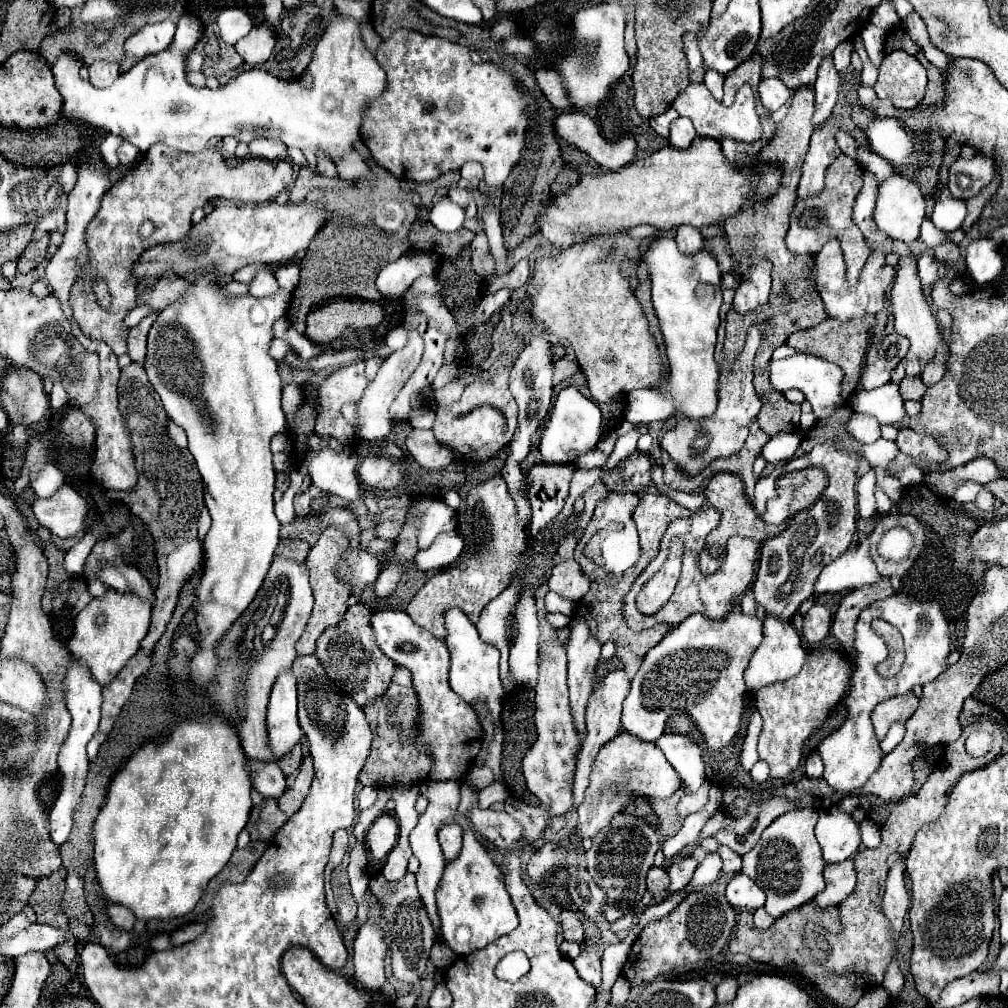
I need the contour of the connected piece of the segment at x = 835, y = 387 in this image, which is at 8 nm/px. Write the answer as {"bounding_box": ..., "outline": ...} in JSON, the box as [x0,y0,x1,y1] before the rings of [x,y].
{"bounding_box":[769,354,843,420],"outline":[[[795,354],[791,358],[783,360],[771,360],[769,362],[769,380],[773,390],[785,392],[791,388],[797,388],[805,394],[805,398],[813,406],[813,414],[823,420],[827,418],[833,410],[837,410],[843,400],[841,400],[841,380],[843,380],[843,370],[837,364],[831,364],[823,358],[811,356],[811,354]]]}

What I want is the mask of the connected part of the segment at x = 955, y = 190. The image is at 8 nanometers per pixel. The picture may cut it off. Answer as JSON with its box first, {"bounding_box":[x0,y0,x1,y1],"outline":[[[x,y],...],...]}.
{"bounding_box":[949,154,995,198],"outline":[[[975,154],[973,158],[959,156],[949,168],[949,190],[953,198],[969,198],[977,196],[983,186],[987,186],[993,178],[995,162],[983,154]]]}

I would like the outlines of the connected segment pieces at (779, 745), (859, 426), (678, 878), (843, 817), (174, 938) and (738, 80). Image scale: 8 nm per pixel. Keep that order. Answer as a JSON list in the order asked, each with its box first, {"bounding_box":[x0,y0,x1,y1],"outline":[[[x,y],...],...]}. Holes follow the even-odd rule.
[{"bounding_box":[755,648,853,778],"outline":[[[813,648],[807,652],[803,670],[785,682],[771,684],[757,692],[755,708],[763,718],[759,736],[759,760],[765,760],[771,778],[789,776],[803,758],[805,742],[825,724],[833,708],[845,698],[853,674],[851,660],[831,648]]]},{"bounding_box":[847,414,881,444],"outline":[[[853,414],[851,420],[847,422],[847,430],[851,432],[851,436],[855,436],[855,439],[862,444],[871,444],[877,441],[877,438],[881,438],[881,432],[879,432],[881,424],[871,418],[869,414]],[[867,430],[871,430],[871,434],[867,434]]]},{"bounding_box":[667,856,697,892],"outline":[[[693,856],[685,858],[683,862],[675,862],[673,866],[667,868],[669,872],[669,878],[671,878],[671,892],[677,892],[677,890],[683,890],[687,886],[687,882],[691,880],[691,874],[693,870],[697,868],[697,860]]]},{"bounding_box":[815,808,861,864],"outline":[[[837,808],[819,814],[815,832],[827,864],[851,858],[861,846],[861,824],[851,814],[839,812]]]},{"bounding_box":[171,924,205,946],"outline":[[[189,924],[189,926],[181,928],[181,930],[175,930],[175,932],[171,934],[171,944],[173,944],[173,946],[187,944],[187,942],[195,940],[203,930],[205,930],[205,924]]]},{"bounding_box":[722,58,761,106],"outline":[[[749,58],[747,62],[743,62],[741,66],[737,66],[731,74],[725,76],[725,96],[722,103],[725,106],[730,106],[735,97],[735,92],[739,90],[739,86],[749,84],[757,100],[758,85],[761,81],[761,58]]]}]

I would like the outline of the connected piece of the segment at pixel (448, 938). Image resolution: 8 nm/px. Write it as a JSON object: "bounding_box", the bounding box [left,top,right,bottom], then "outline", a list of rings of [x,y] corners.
{"bounding_box":[437,830,517,956],"outline":[[[471,830],[463,834],[459,856],[445,866],[437,890],[437,914],[441,920],[441,940],[459,956],[481,950],[517,928],[517,912],[505,890],[503,874]]]}

